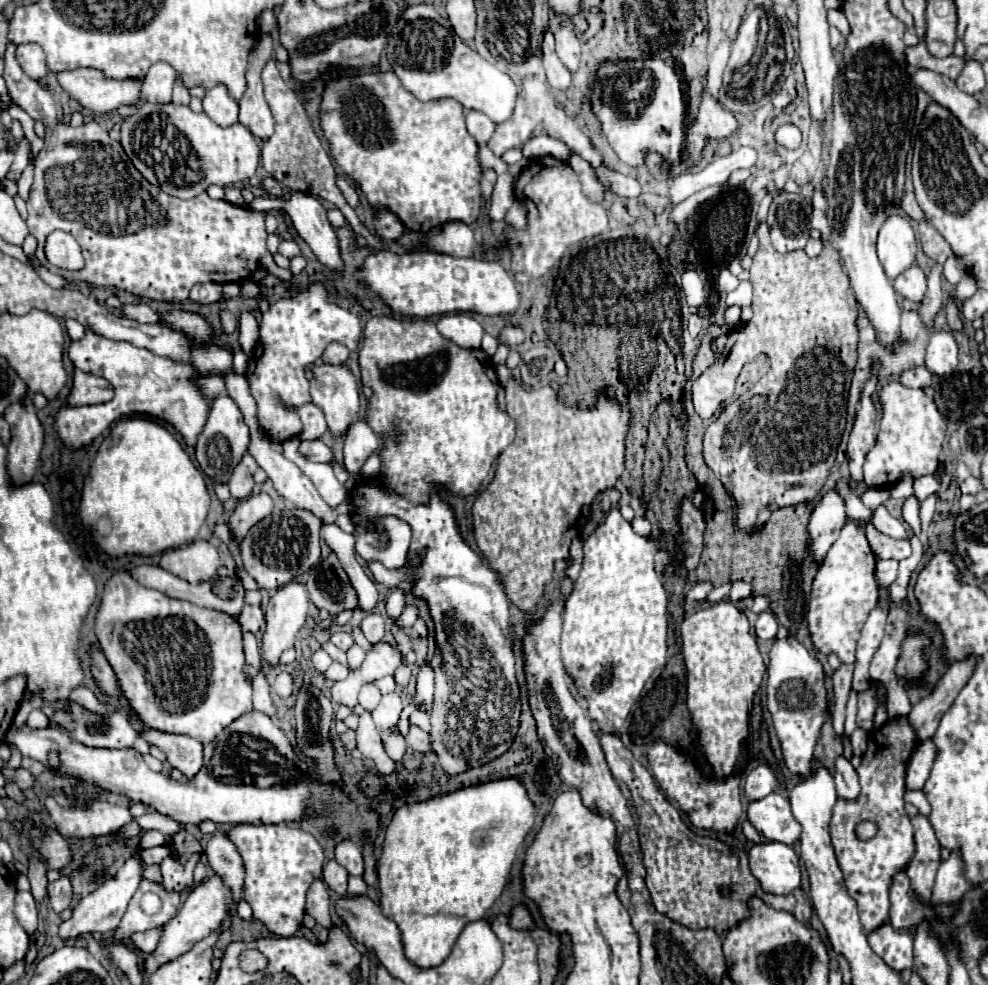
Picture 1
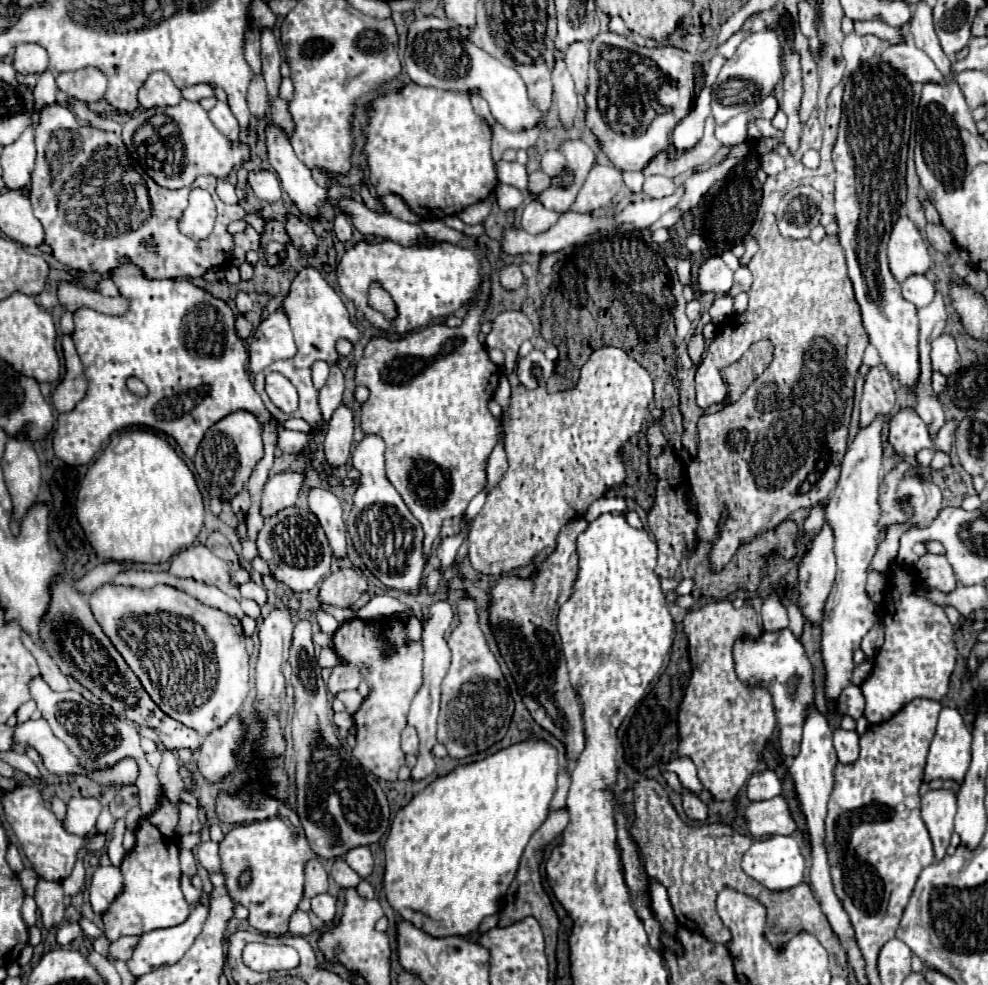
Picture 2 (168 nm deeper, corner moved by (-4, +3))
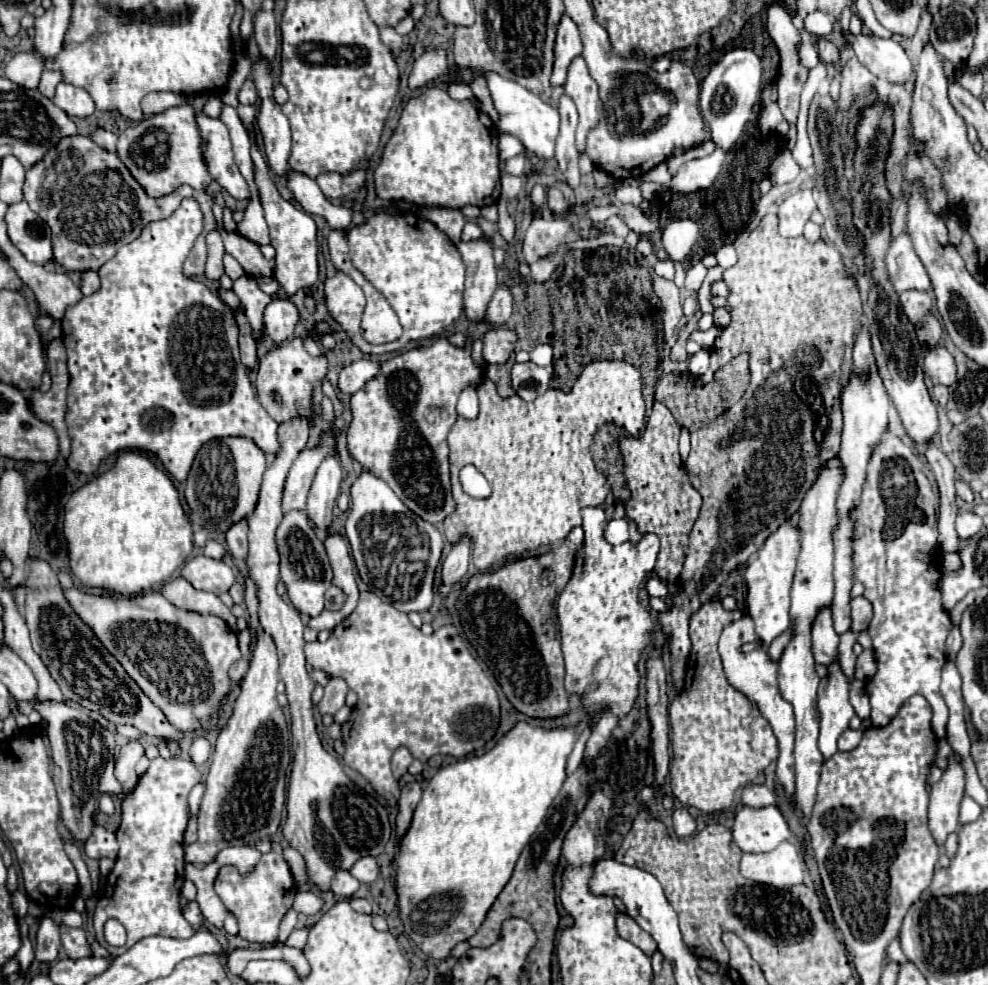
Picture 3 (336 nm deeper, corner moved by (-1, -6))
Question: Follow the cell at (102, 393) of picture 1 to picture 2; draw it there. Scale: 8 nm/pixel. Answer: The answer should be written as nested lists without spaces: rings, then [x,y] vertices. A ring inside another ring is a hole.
[[[62,335],[62,351],[64,351],[66,375],[52,393],[52,405],[58,413],[70,413],[86,393],[86,379],[84,379],[84,367],[80,363],[80,357],[74,349],[70,335]]]

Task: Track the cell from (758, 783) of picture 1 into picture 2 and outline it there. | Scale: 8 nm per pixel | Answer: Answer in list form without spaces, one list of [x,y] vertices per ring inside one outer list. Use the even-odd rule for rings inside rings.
[[[766,769],[766,771],[754,773],[754,775],[748,779],[746,791],[748,791],[748,799],[750,799],[750,801],[772,799],[772,797],[780,795],[780,781],[778,781],[778,777],[776,777],[774,771]]]

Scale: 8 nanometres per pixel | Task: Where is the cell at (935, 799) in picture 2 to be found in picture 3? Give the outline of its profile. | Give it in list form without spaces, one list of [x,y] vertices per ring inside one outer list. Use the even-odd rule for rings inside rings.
[[[955,754],[943,778],[931,788],[929,794],[929,830],[937,846],[945,844],[945,838],[959,828],[959,802],[965,792],[961,760]]]

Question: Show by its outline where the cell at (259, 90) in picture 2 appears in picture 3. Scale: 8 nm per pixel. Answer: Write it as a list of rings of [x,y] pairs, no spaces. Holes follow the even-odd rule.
[[[247,78],[241,92],[239,92],[239,102],[241,104],[257,104],[259,102],[259,94],[257,94],[257,88],[255,88],[255,82],[253,78]]]

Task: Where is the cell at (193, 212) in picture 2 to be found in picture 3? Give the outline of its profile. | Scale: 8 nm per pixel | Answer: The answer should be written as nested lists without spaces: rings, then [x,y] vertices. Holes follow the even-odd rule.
[[[185,198],[169,218],[147,224],[137,240],[121,246],[119,252],[101,266],[101,290],[97,294],[85,296],[67,308],[61,328],[71,374],[69,410],[65,418],[71,436],[69,470],[93,474],[99,462],[109,454],[139,448],[153,452],[165,468],[183,482],[199,448],[207,440],[223,436],[247,436],[265,454],[279,454],[279,426],[259,404],[247,368],[239,360],[239,330],[233,310],[213,296],[203,282],[181,274],[181,266],[201,230],[201,206],[195,198]],[[221,396],[229,396],[229,400],[221,404]]]

